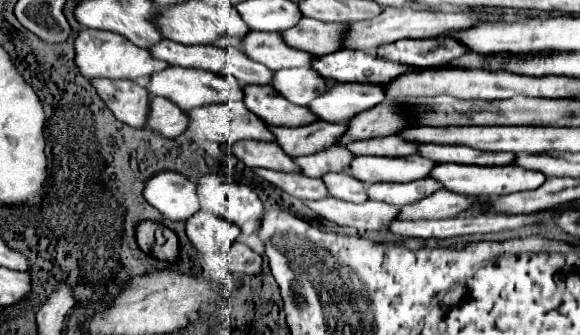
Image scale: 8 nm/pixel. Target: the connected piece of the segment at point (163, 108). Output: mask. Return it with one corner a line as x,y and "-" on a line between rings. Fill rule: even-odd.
152,98
152,112
146,128
160,132
162,136
176,138
188,128
188,116
168,98

